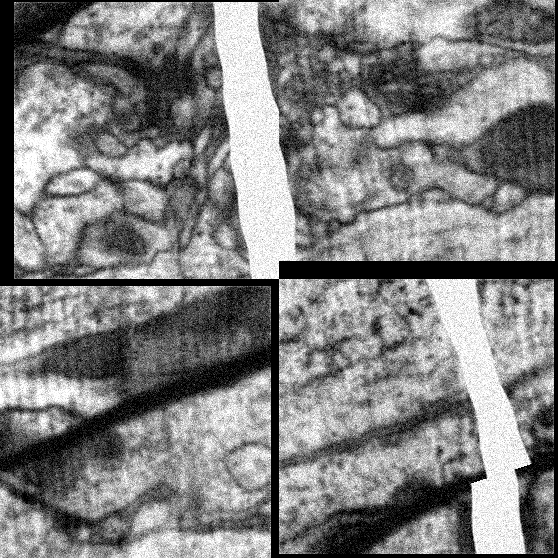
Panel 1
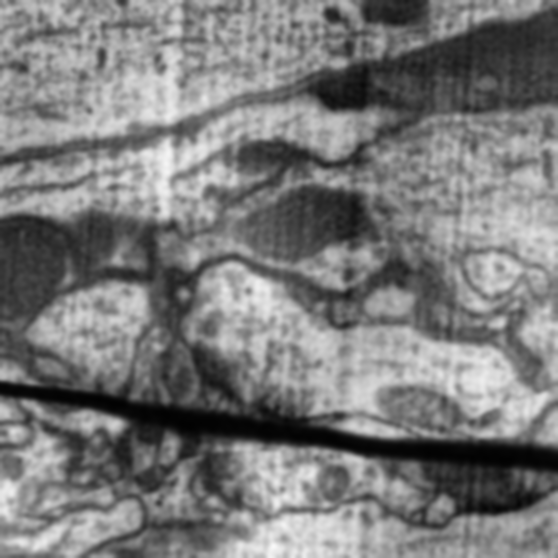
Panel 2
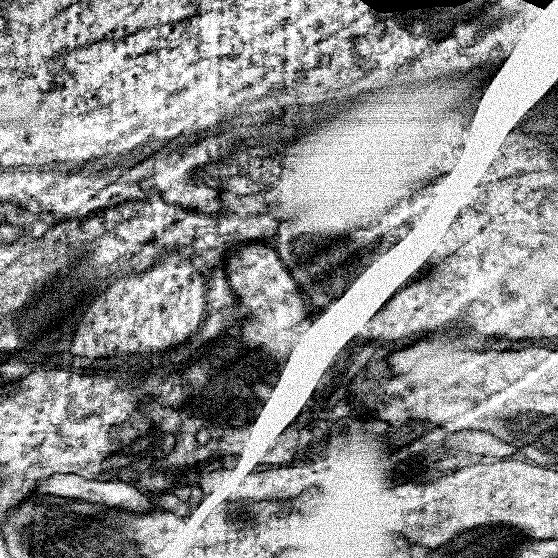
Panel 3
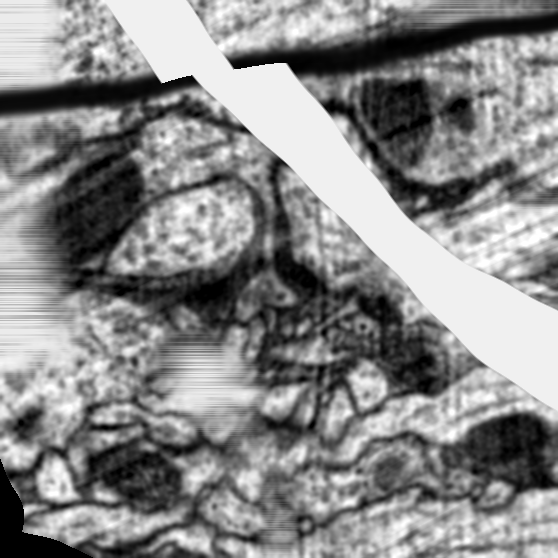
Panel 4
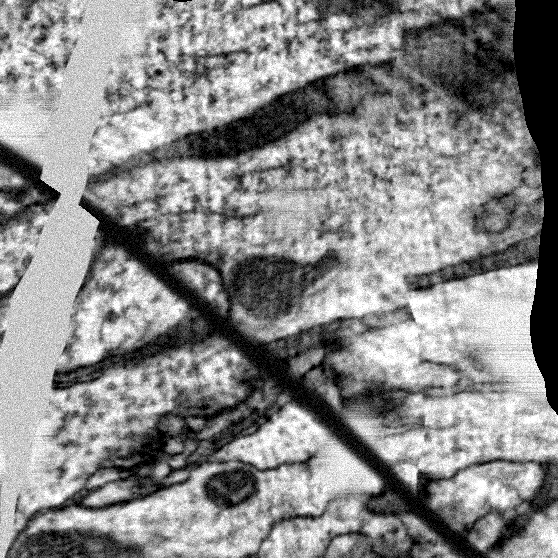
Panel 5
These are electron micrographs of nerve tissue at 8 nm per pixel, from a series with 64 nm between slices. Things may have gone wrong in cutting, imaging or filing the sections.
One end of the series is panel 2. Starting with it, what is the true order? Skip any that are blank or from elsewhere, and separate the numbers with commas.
2, 1, 4, 3, 5

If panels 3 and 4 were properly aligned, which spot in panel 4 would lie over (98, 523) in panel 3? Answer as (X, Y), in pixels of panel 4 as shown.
(152, 454)

